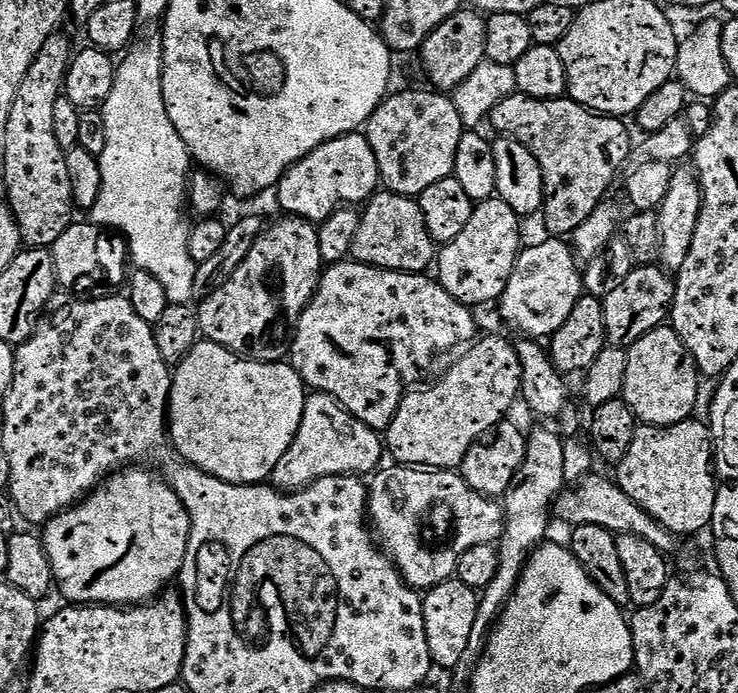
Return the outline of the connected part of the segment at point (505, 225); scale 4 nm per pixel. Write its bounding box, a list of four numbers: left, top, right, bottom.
[434,198,522,309]

